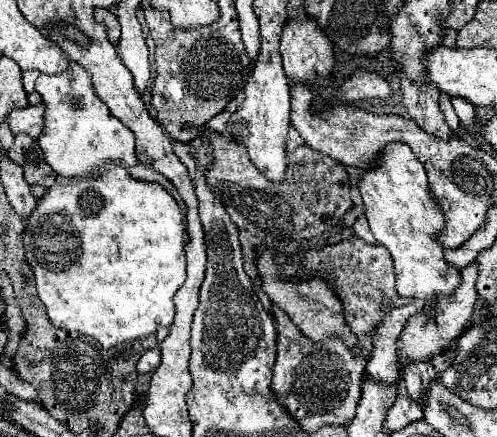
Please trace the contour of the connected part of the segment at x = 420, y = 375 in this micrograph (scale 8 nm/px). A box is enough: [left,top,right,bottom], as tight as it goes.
[403,362,429,404]

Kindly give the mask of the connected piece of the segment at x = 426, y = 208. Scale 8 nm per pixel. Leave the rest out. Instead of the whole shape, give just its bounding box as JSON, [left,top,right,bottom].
[359,144,461,310]

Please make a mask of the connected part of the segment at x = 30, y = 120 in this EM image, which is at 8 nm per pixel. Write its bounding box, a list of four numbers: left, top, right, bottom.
[7,104,45,138]

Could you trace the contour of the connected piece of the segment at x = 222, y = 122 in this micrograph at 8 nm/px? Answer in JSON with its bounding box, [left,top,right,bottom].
[205,100,237,132]

